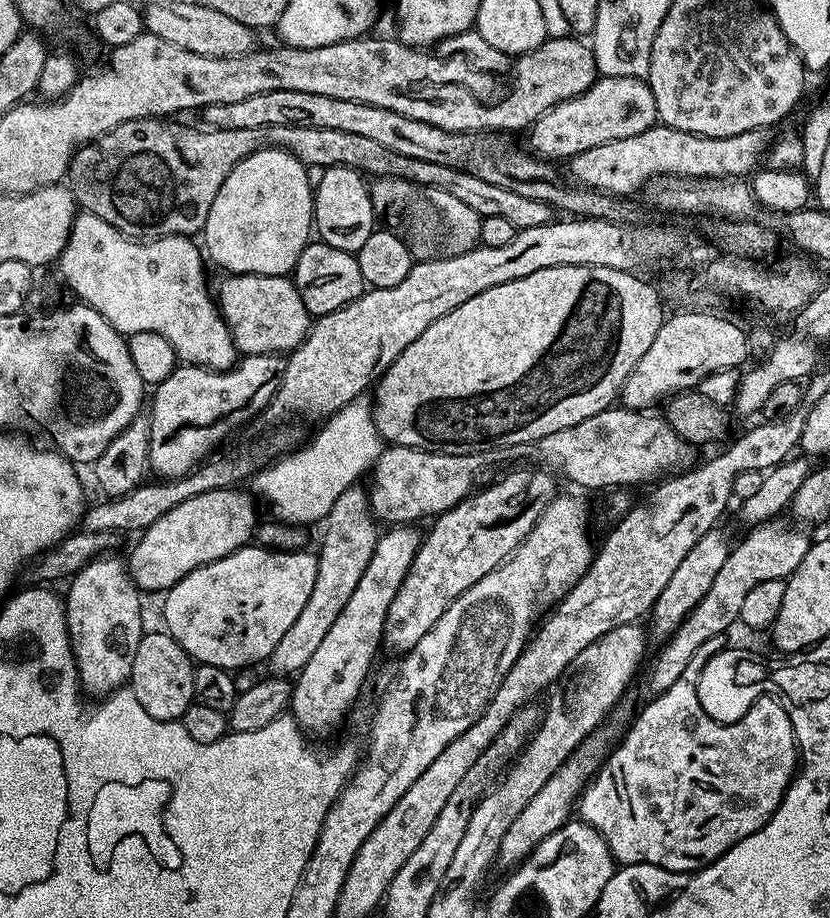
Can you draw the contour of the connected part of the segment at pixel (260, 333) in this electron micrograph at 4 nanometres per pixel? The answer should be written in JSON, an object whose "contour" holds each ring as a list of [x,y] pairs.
{"contour":[[[228,274],[220,284],[218,307],[228,324],[237,353],[290,354],[308,337],[314,320],[302,300],[302,294],[288,276],[259,276],[258,274]]]}

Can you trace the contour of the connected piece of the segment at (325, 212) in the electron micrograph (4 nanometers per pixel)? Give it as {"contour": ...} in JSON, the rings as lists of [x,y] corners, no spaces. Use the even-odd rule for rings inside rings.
{"contour":[[[325,168],[314,184],[314,232],[323,243],[355,254],[377,227],[372,193],[365,177],[355,168]]]}

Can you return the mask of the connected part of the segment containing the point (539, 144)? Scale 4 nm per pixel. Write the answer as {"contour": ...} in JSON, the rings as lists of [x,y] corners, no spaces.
{"contour":[[[600,76],[582,94],[566,102],[558,102],[558,106],[546,110],[546,114],[531,125],[527,135],[532,143],[531,151],[537,157],[550,162],[552,159],[564,162],[582,154],[582,150],[590,150],[590,146],[634,138],[634,134],[642,134],[657,127],[657,124],[656,103],[647,79],[639,76]]]}

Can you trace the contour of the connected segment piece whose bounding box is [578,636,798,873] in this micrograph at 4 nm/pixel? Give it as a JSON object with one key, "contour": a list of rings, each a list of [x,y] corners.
{"contour":[[[723,636],[702,642],[702,645],[698,646],[697,653],[690,658],[690,663],[683,670],[681,677],[677,682],[674,682],[674,686],[670,686],[670,690],[647,701],[649,704],[637,714],[632,729],[624,736],[624,741],[617,746],[616,752],[609,751],[607,753],[599,772],[588,781],[588,787],[584,789],[584,794],[578,801],[579,819],[591,826],[608,843],[608,848],[612,851],[612,859],[616,861],[617,865],[653,864],[659,868],[665,868],[667,872],[695,872],[706,864],[714,863],[719,856],[726,854],[738,842],[742,842],[742,838],[762,830],[762,826],[766,826],[766,822],[772,817],[774,810],[778,810],[786,790],[792,785],[792,777],[795,776],[798,767],[798,749],[787,707],[775,695],[772,695],[773,697],[770,694],[760,695],[757,701],[750,706],[748,713],[733,724],[720,724],[710,719],[702,706],[699,705],[697,684],[700,674],[710,658],[722,649],[729,647],[730,642],[727,640],[728,638]]]}

